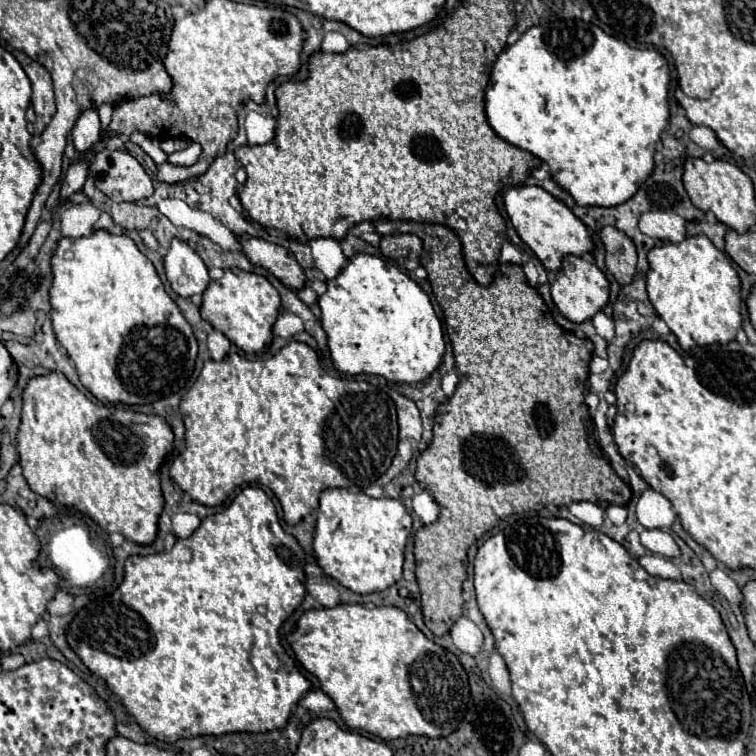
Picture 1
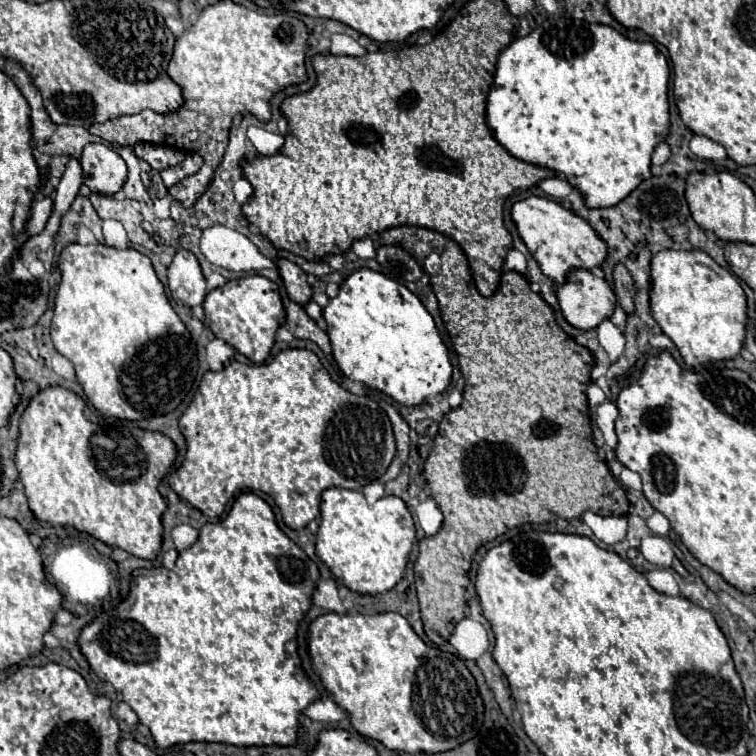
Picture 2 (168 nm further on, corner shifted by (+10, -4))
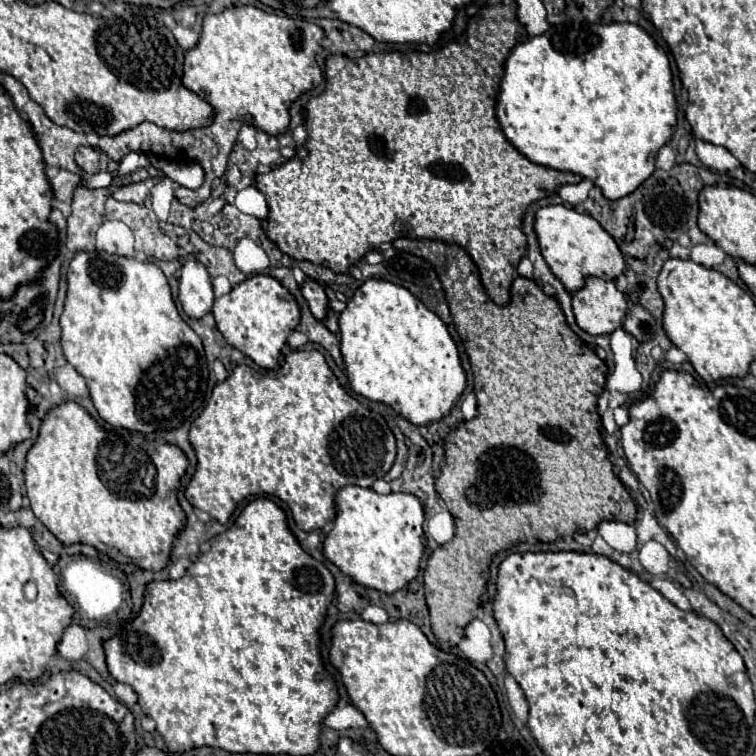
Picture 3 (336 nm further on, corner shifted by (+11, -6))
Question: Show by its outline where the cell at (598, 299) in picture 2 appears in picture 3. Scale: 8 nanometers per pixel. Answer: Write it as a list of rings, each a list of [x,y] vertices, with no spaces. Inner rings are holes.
[[[588,277],[586,285],[572,297],[576,323],[590,335],[610,335],[616,327],[622,327],[624,315],[628,313],[628,299],[622,291],[616,289],[614,281],[604,281],[598,277]]]

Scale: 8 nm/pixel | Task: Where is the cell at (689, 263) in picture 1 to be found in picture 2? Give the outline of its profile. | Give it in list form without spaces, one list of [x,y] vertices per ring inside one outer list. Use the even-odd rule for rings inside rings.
[[[665,249],[653,255],[651,259],[651,289],[649,289],[649,307],[653,319],[659,323],[661,331],[671,337],[671,341],[677,345],[683,361],[691,367],[699,367],[709,361],[719,359],[731,359],[735,357],[745,339],[745,311],[747,311],[747,299],[745,293],[737,281],[735,275],[731,275],[725,267],[715,263],[705,251],[693,249],[693,251],[675,251]]]

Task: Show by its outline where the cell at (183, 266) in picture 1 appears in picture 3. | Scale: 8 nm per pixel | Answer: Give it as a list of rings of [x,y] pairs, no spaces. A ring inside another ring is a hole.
[[[196,259],[186,261],[180,271],[180,303],[184,313],[192,319],[202,319],[212,311],[212,279],[206,267]]]

